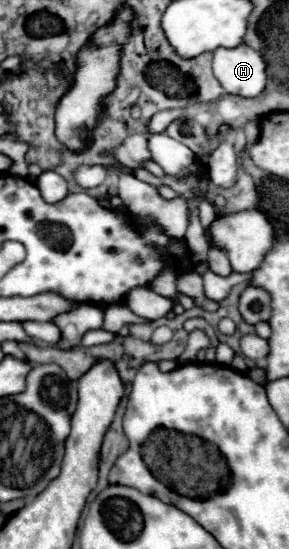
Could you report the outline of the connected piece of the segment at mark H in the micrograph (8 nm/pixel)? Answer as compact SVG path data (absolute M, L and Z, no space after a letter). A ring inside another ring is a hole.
M240 45L214 51L214 75L226 93L256 97L266 87L266 63L260 51Z

